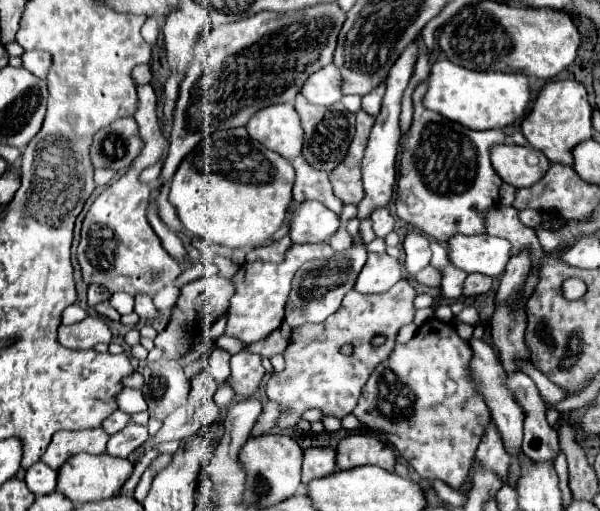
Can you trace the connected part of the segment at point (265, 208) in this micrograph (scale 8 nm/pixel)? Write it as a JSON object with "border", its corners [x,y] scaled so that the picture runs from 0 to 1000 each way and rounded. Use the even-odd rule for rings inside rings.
{"border":[[[408,250],[365,254],[335,274],[315,305],[305,309],[295,337],[285,348],[282,395],[292,403],[295,423],[312,454],[338,466],[348,477],[378,485],[428,485],[442,481],[452,462],[468,446],[478,407],[485,399],[485,368],[492,356],[492,333],[482,313],[462,297],[445,294],[428,274],[415,270]]]}

